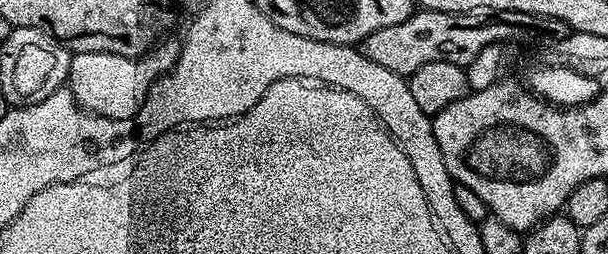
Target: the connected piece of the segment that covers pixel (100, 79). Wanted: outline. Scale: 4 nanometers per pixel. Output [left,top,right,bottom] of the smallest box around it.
[68,40,182,119]

